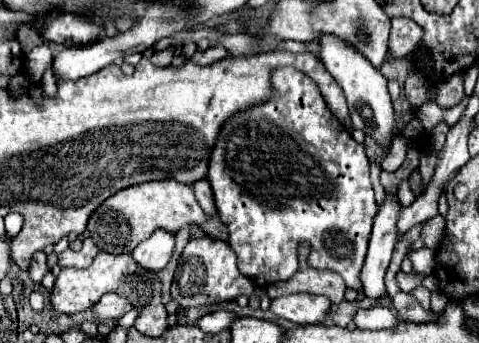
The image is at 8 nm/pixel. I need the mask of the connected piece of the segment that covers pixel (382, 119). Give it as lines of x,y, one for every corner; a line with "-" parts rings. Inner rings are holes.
322,36
320,38
320,56
324,66
330,74
338,80
338,84
344,90
344,96
348,100
348,110
352,116
354,128
364,130
368,136
372,136
376,142
388,142
394,138
396,132
396,112
392,108
392,100
386,88
386,78
352,46
344,44
336,36

